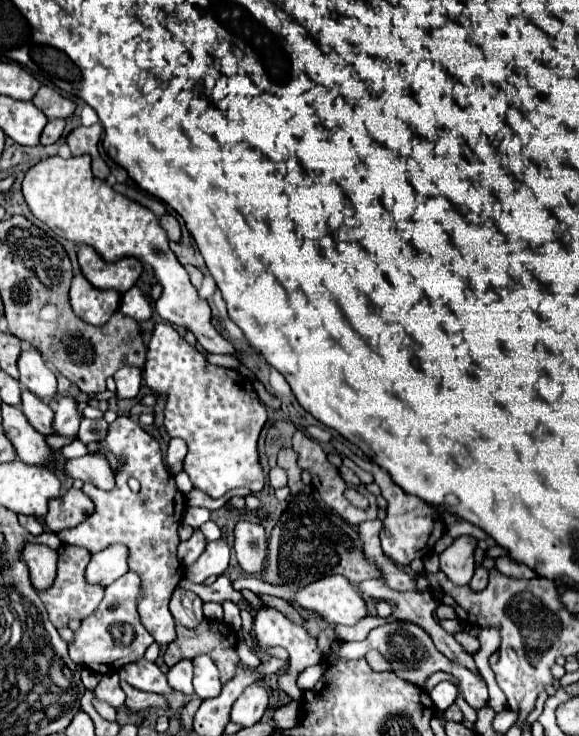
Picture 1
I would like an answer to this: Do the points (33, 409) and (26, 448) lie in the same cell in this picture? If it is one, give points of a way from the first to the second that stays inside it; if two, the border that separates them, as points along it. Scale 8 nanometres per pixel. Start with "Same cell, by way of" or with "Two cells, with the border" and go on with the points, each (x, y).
Two cells, with the border (19, 407), (30, 422), (30, 425), (38, 433), (42, 433), (46, 437)

